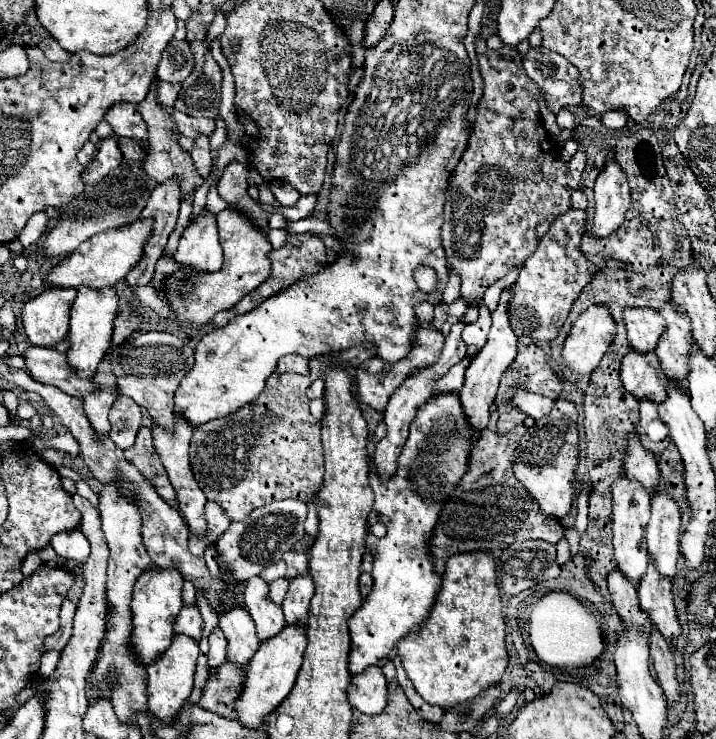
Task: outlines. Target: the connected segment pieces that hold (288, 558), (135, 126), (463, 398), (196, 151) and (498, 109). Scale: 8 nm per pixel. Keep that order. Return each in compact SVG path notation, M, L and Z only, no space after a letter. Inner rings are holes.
M304 550L304 552L286 552L282 558L284 558L286 566L288 566L286 578L292 578L292 576L296 576L296 574L302 574L302 572L308 568L310 552L308 552L308 550Z
M116 102L116 106L110 106L104 120L112 126L112 130L118 136L128 136L134 140L144 142L144 148L148 148L146 142L146 122L142 120L138 108L130 102Z
M502 292L500 302L496 312L492 312L492 328L488 334L488 342L486 346L474 356L474 360L470 362L468 370L466 370L466 382L460 388L460 402L464 406L464 412L468 414L470 424L476 430L482 430L488 426L488 408L496 398L496 390L498 390L498 382L500 376L506 372L506 368L514 362L516 354L518 354L518 338L510 328L506 310L508 310L508 302L510 302L510 292Z
M200 134L196 140L194 140L194 146L190 150L192 154L192 160L194 160L194 166L198 170L198 174L202 178L206 178L210 174L210 146L208 146L208 138L204 134Z
M478 34L476 54L484 80L484 92L476 108L474 132L454 174L448 180L442 224L442 246L446 250L446 260L450 270L462 278L462 298L468 306L478 306L488 286L504 278L514 266L522 266L526 262L532 250L536 250L536 226L540 222L552 222L556 216L570 210L570 194L580 186L586 166L586 150L582 144L578 144L578 150L570 162L560 156L560 148L552 142L540 116L540 92L530 90L536 86L536 82L524 74L522 58L516 48L490 50L484 36Z

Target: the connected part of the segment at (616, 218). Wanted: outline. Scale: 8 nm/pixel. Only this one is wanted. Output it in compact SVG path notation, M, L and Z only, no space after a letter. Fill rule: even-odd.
M608 160L594 184L594 218L592 238L610 236L622 222L630 208L630 188L624 170L614 160Z

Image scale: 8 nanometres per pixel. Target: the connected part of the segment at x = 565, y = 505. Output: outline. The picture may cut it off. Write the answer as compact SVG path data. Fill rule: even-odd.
M558 398L554 408L542 420L536 420L532 428L520 440L516 448L514 460L514 476L516 480L530 492L530 496L538 502L540 512L548 518L564 518L572 508L572 498L576 492L576 456L578 456L578 412L572 402Z

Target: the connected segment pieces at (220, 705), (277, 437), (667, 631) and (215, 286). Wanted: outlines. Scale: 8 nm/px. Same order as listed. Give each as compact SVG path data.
M226 660L224 666L218 666L214 670L210 668L210 676L202 690L198 706L222 718L238 720L234 702L242 694L244 680L246 680L246 666L238 666L230 660Z
M356 346L332 356L312 358L306 376L272 372L266 380L266 388L254 402L230 416L194 428L190 446L192 470L206 498L218 502L230 520L244 520L258 506L284 498L306 502L318 492L324 476L324 450L320 442L322 426L320 420L310 414L306 388L320 378L322 370L334 364L334 358L356 368L372 356L372 346Z
M650 558L648 570L638 584L638 600L642 610L648 612L650 620L660 628L664 638L672 642L680 634L680 624L676 618L670 586L672 580L668 580L668 576L662 576Z
M226 208L218 214L218 230L224 250L222 270L216 272L196 272L186 266L178 266L168 278L164 278L164 286L158 292L162 300L168 302L170 312L174 314L174 322L190 324L194 328L206 326L212 322L214 314L238 304L246 294L250 294L260 282L264 282L270 274L268 252L272 250L264 232L260 232L244 214L234 208Z

